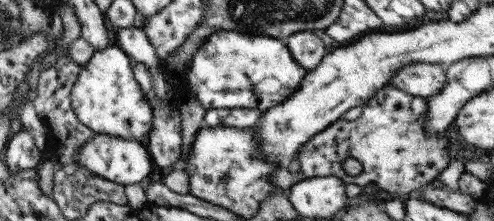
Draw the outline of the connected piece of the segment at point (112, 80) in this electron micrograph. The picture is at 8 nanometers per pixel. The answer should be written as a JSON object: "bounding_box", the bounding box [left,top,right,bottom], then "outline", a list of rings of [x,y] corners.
{"bounding_box":[70,46,153,144],"outline":[[[115,46],[94,50],[89,61],[80,67],[71,87],[70,106],[76,119],[91,132],[145,144],[152,126],[153,110],[135,82],[136,72],[131,69],[129,59]]]}

